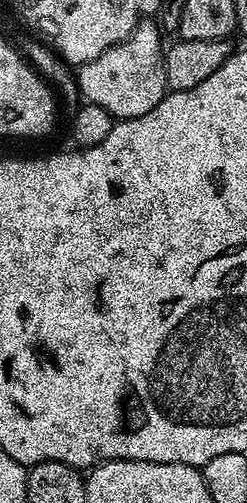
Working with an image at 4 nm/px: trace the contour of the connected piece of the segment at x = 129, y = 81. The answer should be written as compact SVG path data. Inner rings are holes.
M142 20L125 42L110 47L102 52L102 56L90 60L75 71L79 93L87 101L106 108L113 119L146 116L150 108L154 108L164 99L168 90L164 71L166 42L163 40L165 41L162 31L155 21Z

